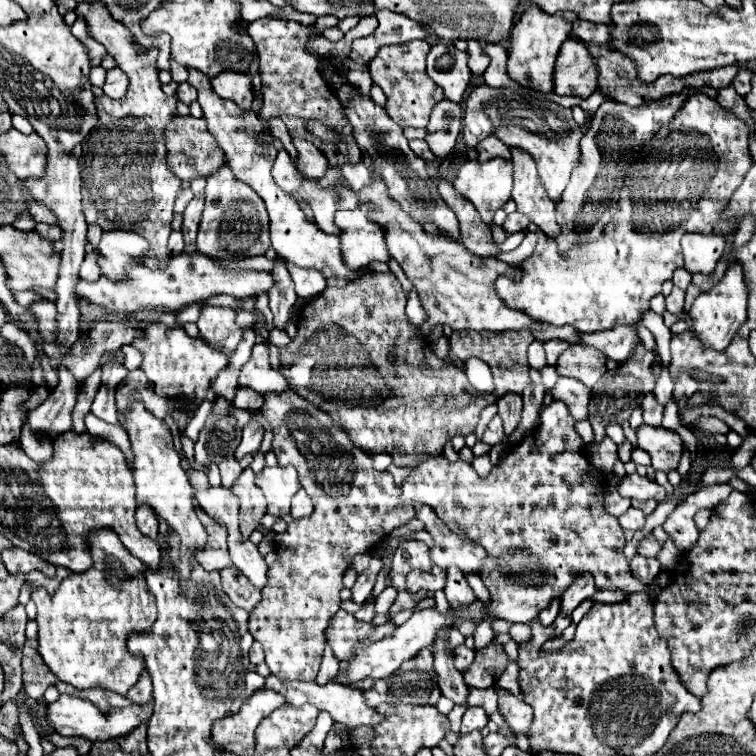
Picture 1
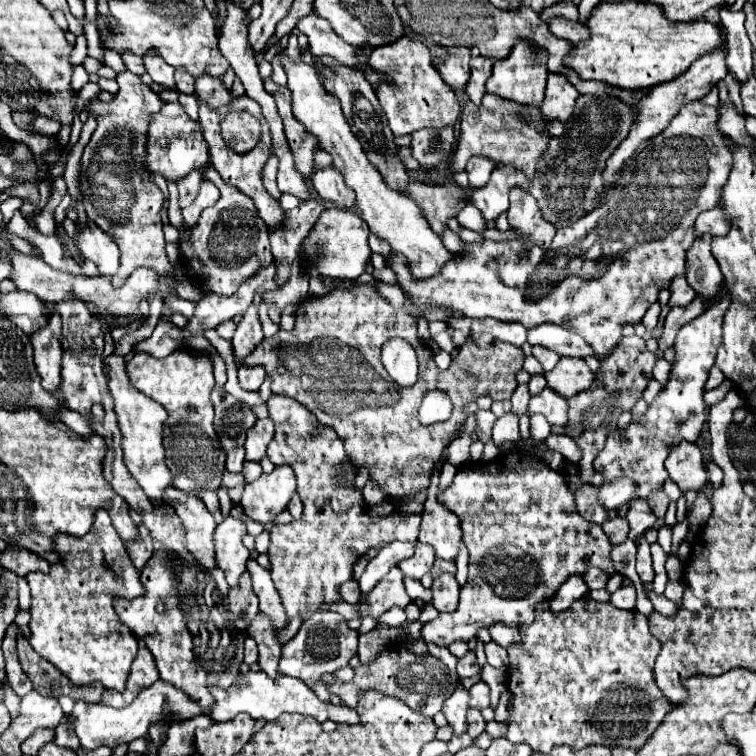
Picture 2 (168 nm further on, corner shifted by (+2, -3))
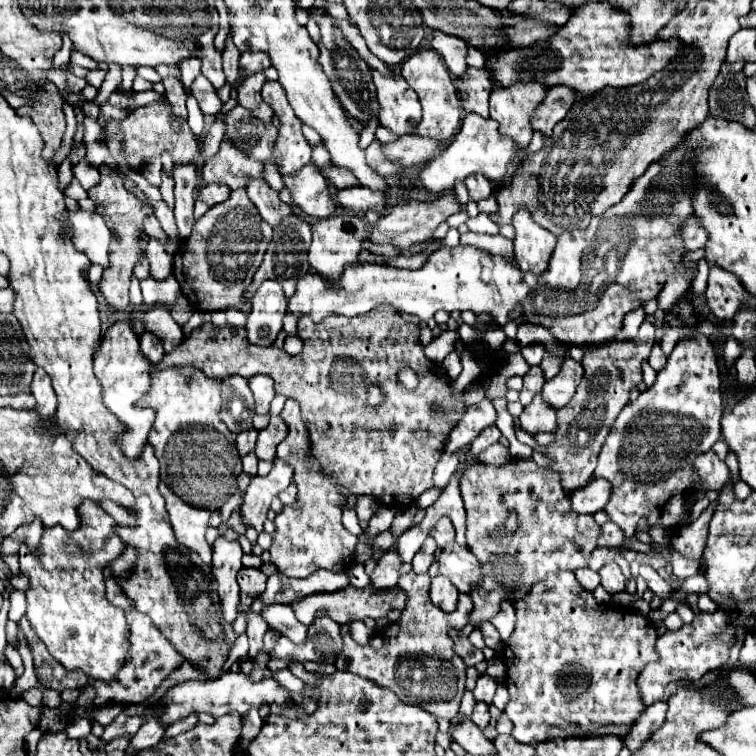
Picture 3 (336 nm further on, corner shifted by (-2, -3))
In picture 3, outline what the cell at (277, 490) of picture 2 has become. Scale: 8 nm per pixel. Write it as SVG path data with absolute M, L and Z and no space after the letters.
M275 459L273 463L273 469L269 475L265 477L253 477L251 479L251 485L247 489L247 505L249 509L253 511L251 515L265 515L263 511L255 511L255 509L265 509L265 499L267 499L267 505L271 503L273 497L277 497L281 491L285 491L293 481L293 469L281 461L281 459Z

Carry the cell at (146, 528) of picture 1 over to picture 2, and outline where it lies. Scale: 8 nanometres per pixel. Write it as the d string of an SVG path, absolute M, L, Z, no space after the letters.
M137 525L137 529L139 529L137 539L133 541L133 545L127 545L127 547L129 547L131 559L137 567L137 571L141 571L145 567L145 563L149 561L149 557L153 555L153 545L151 545L151 535L145 529L145 525Z

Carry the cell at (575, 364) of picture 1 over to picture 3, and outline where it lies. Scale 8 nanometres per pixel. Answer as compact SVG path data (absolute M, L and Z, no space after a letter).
M567 355L561 363L559 373L543 385L543 399L551 403L551 407L555 409L565 407L575 395L575 389L581 383L581 379L583 379L581 363L577 363L575 359Z

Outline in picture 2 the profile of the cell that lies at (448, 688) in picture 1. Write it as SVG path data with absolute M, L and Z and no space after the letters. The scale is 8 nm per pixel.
M457 685L455 693L445 701L443 705L443 715L447 719L447 723L453 727L453 733L455 735L463 735L467 733L467 727L465 727L465 713L469 709L469 691L463 689L461 685Z

